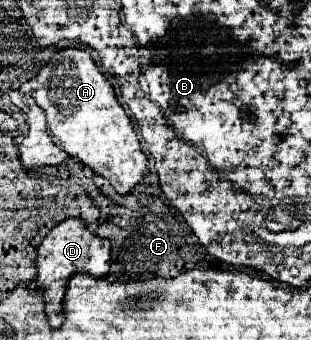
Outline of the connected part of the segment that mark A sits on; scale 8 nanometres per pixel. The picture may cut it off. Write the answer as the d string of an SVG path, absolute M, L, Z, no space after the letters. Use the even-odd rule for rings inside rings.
M70 47L56 51L50 63L32 81L24 83L20 91L34 97L46 113L48 129L60 149L88 165L96 175L106 177L120 195L130 193L142 181L148 157L140 149L132 119L118 103L114 87L100 73L86 49Z

